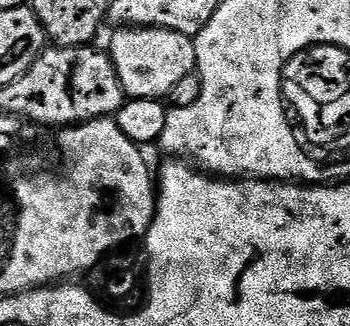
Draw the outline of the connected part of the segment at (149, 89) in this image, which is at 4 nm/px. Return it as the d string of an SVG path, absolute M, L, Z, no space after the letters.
M121 27L107 44L109 58L115 63L119 83L126 98L165 99L183 79L194 76L197 60L193 38L170 29Z

